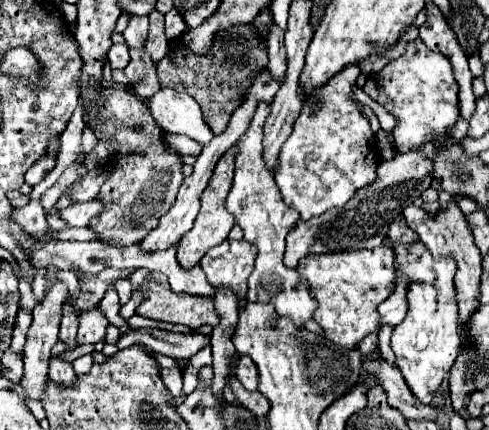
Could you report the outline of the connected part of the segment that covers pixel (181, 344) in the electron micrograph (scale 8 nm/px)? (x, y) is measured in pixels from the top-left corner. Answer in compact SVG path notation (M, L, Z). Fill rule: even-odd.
M137 328L127 334L121 334L121 338L115 346L119 350L123 350L133 344L143 344L157 354L187 360L197 350L207 346L207 340L209 340L209 336L203 336L197 332L179 334L179 332L167 332L167 330L159 330L159 328Z

